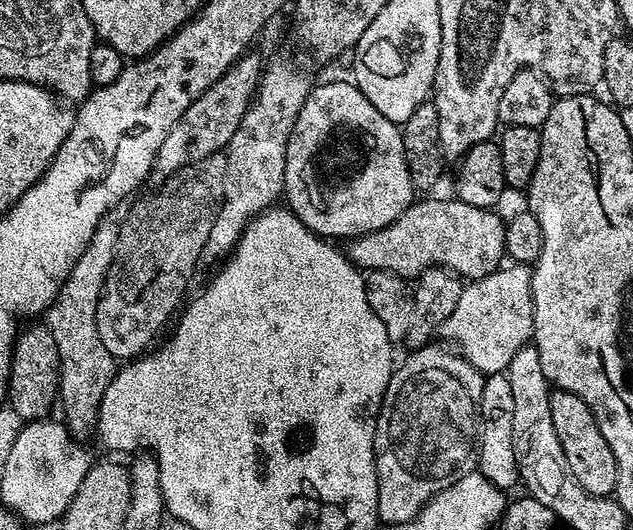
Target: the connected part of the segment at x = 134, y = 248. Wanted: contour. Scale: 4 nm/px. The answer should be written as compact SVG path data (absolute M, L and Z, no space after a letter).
M218 156L197 160L172 174L157 187L151 196L143 200L135 199L135 204L130 208L130 217L121 221L116 258L106 275L102 297L98 299L96 330L100 330L100 342L104 342L104 350L108 350L108 354L112 354L118 362L129 362L141 357L151 347L149 344L159 339L158 331L166 323L169 325L179 311L183 303L182 295L194 276L194 267L199 267L204 242L208 242L208 233L212 231L212 222L216 222L218 217L218 206L224 194L222 164Z

